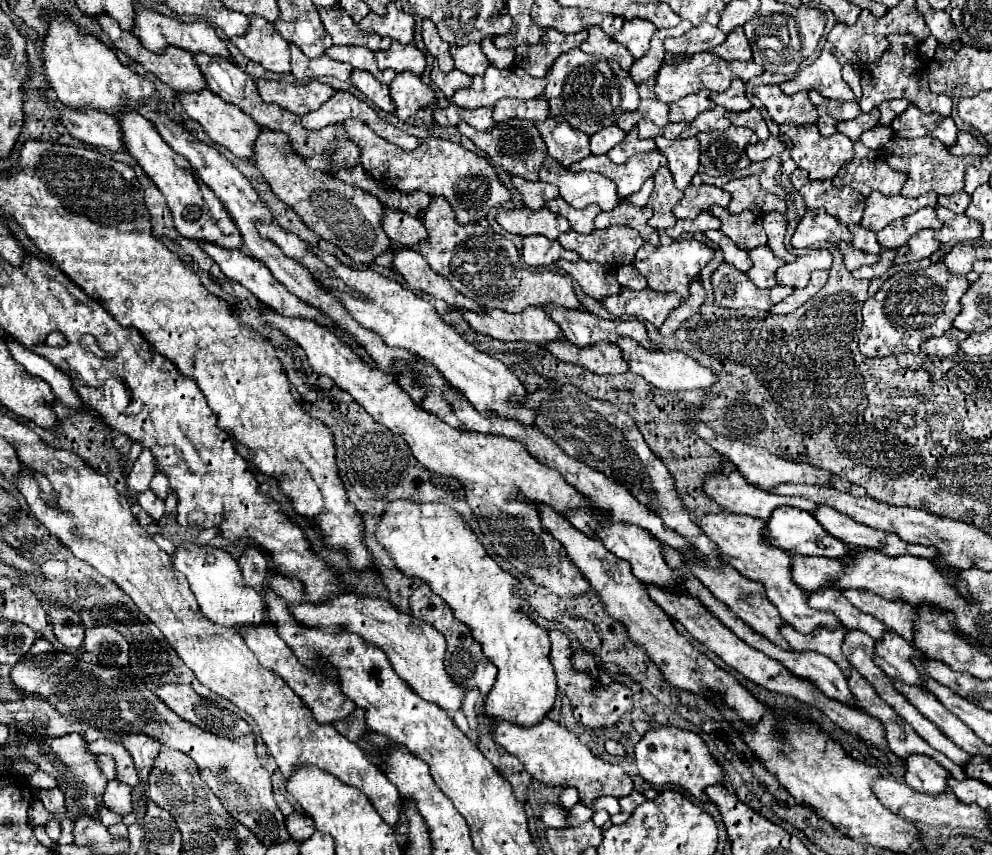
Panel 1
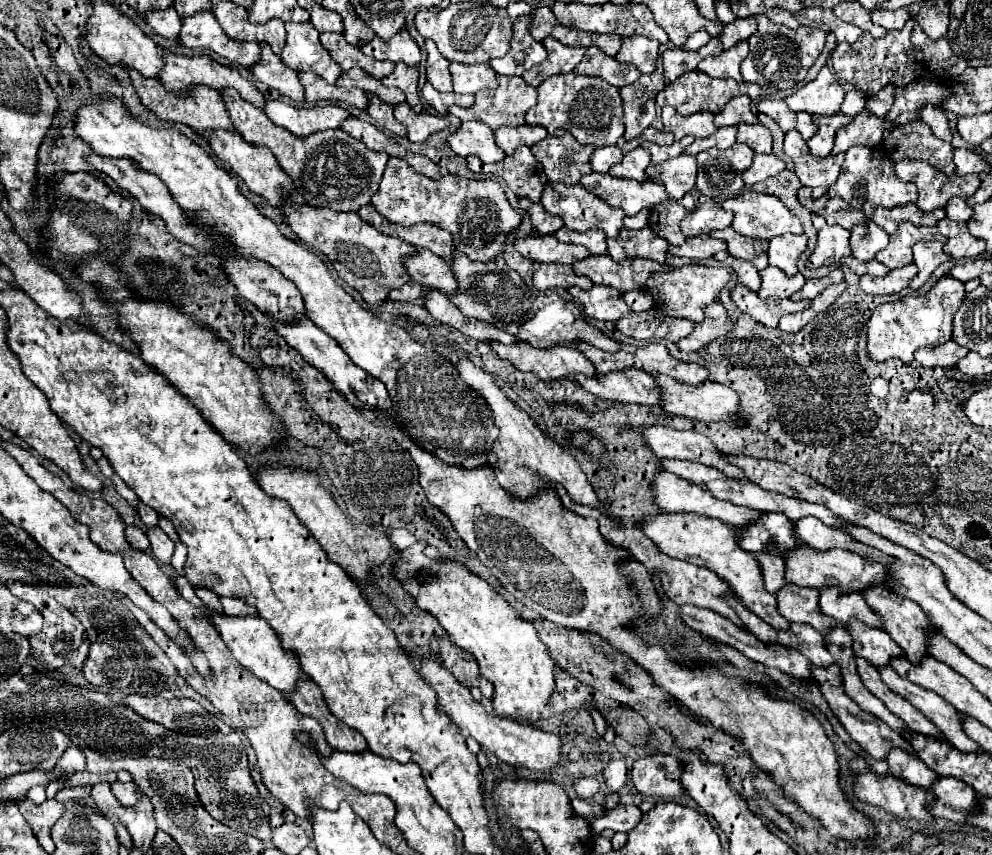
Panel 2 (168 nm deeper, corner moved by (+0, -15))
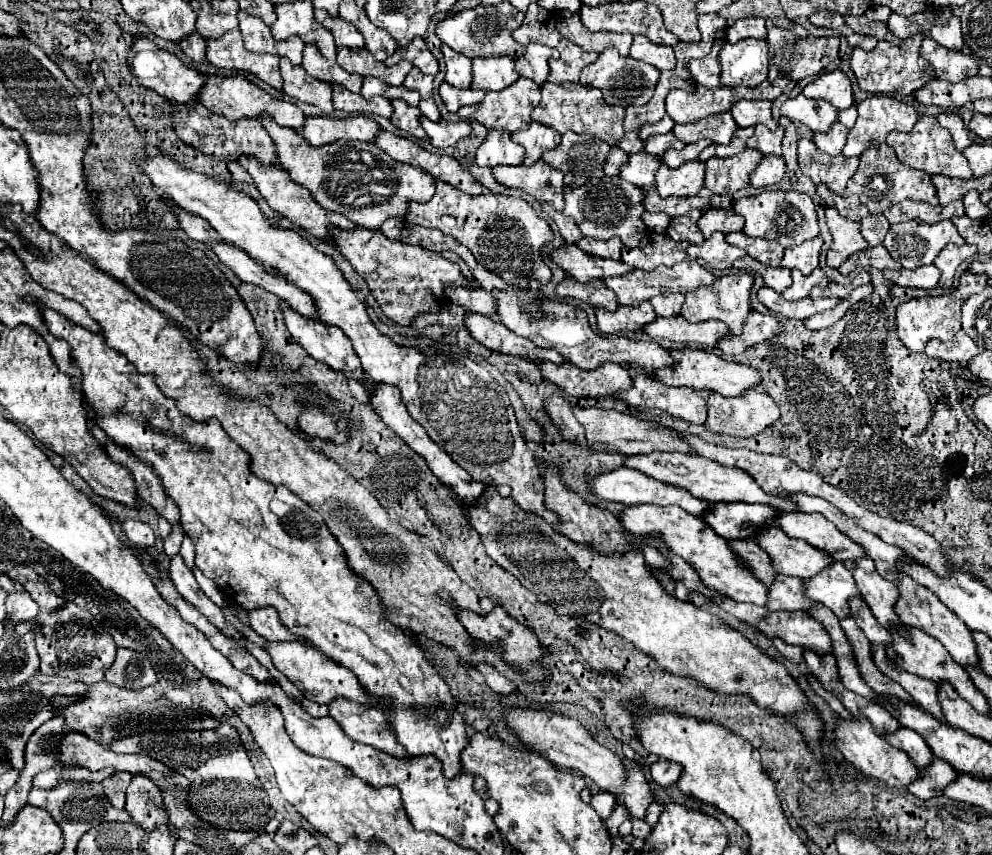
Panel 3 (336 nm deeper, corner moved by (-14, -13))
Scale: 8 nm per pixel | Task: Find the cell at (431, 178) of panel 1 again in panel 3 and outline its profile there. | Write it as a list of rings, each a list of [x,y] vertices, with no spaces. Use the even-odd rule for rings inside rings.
[[[436,181],[436,195],[426,205],[410,205],[406,221],[428,229],[438,229],[458,243],[468,247],[476,261],[488,271],[500,275],[504,281],[514,283],[518,279],[536,279],[538,283],[550,283],[552,271],[542,259],[542,245],[554,239],[550,225],[536,215],[536,211],[522,199],[504,197],[498,193],[486,193],[470,197],[452,185]]]

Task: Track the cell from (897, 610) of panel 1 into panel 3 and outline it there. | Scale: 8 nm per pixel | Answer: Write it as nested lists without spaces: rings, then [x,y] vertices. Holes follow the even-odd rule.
[[[834,561],[818,575],[804,579],[802,591],[812,601],[828,607],[838,619],[850,615],[848,599],[854,595],[858,597],[858,589],[854,589],[854,577],[850,577],[850,571],[842,561]]]

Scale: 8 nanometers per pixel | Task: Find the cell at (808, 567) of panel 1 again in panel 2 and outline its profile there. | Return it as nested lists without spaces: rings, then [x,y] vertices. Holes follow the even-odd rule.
[[[760,553],[760,555],[756,555],[756,559],[760,559],[760,567],[764,571],[764,587],[768,587],[770,593],[778,593],[782,587],[788,585],[786,577],[784,577],[786,561],[782,555]]]

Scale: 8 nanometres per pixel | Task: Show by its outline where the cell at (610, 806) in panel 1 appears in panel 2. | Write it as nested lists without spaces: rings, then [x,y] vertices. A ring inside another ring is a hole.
[[[572,799],[572,807],[574,811],[584,817],[588,823],[594,821],[594,817],[598,815],[604,815],[604,807],[600,803],[586,803],[584,799]]]

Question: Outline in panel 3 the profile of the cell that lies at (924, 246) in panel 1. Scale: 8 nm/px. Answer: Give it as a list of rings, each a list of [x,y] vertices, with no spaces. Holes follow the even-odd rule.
[[[948,245],[946,249],[942,249],[942,253],[936,257],[934,265],[942,271],[942,277],[940,277],[940,283],[938,287],[942,289],[950,289],[952,287],[952,281],[954,281],[954,271],[956,267],[966,261],[968,257],[976,255],[976,249],[974,245],[962,245],[962,247],[956,247],[956,245]]]

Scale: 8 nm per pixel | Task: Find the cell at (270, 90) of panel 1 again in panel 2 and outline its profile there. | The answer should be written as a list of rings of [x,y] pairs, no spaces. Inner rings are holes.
[[[268,101],[264,107],[268,119],[296,137],[308,137],[318,131],[338,129],[350,113],[340,105],[314,105],[314,107],[292,107],[282,101]]]

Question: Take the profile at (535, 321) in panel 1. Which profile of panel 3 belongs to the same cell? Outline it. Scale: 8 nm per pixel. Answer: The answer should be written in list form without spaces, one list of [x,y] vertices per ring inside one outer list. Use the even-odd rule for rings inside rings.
[[[540,363],[538,367],[548,381],[556,383],[562,391],[566,391],[572,397],[606,397],[630,389],[634,383],[630,371],[618,365],[602,365],[602,369],[594,369],[594,373],[580,371],[572,363]]]

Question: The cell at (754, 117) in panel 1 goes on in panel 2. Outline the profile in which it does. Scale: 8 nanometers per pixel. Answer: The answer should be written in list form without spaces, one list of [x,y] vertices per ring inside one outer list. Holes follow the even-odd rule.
[[[740,123],[738,125],[738,141],[746,143],[754,153],[772,153],[772,137],[770,131],[760,123]]]

